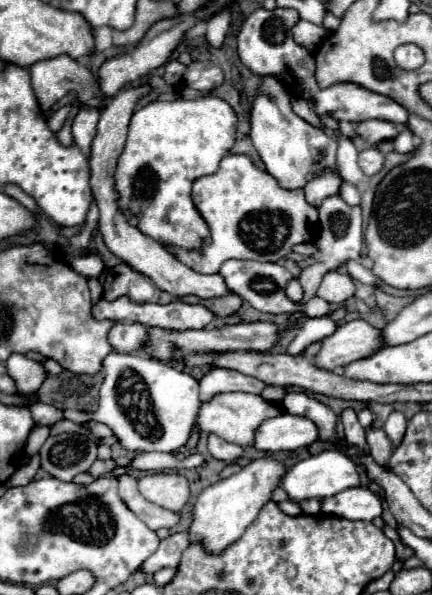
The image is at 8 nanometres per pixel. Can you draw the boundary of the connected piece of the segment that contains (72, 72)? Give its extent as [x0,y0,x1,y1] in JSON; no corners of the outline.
[28,55,106,111]

